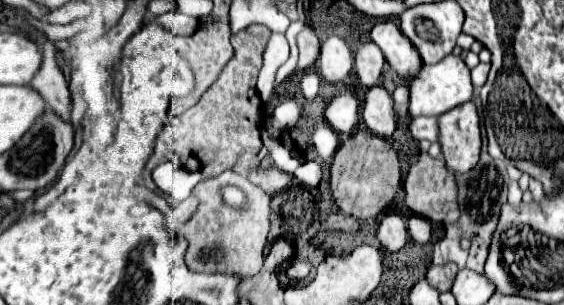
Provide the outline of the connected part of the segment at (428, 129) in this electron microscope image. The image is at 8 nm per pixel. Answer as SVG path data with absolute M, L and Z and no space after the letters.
M416 117L410 119L408 123L408 131L416 141L428 139L428 141L436 141L438 139L438 123L434 117Z

